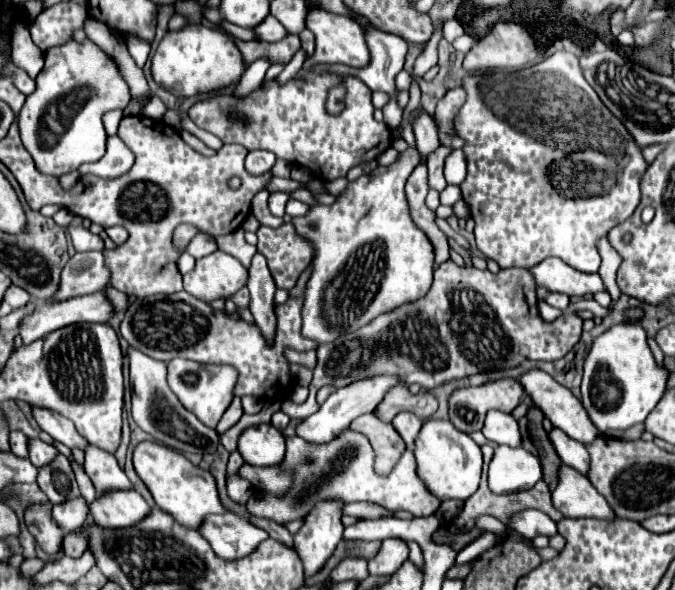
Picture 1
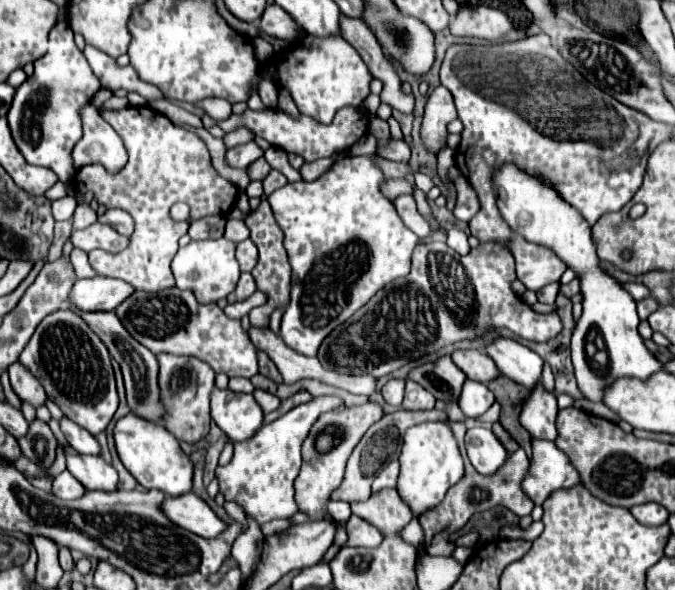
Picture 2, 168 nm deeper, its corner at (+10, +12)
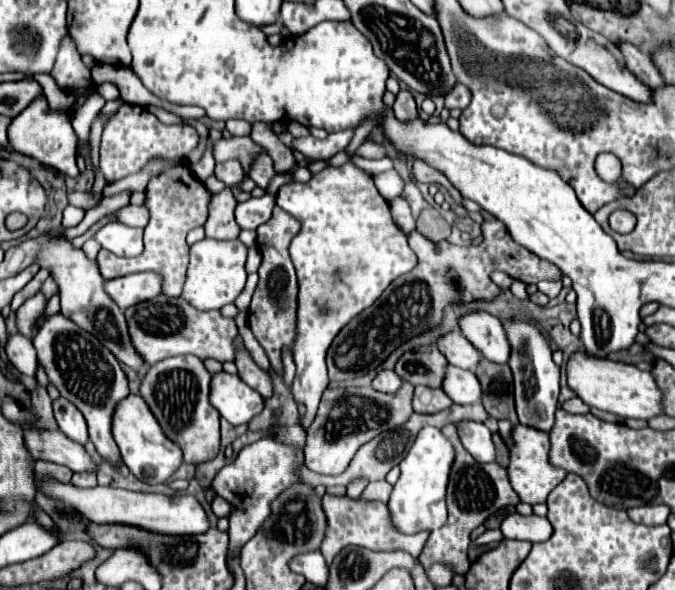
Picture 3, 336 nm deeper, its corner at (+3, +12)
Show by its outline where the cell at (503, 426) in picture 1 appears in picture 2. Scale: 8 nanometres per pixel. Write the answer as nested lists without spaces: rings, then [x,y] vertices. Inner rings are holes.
[[[466,380],[464,388],[462,388],[462,400],[458,402],[464,416],[478,418],[484,412],[488,412],[488,408],[492,404],[494,404],[494,394],[492,394],[492,390],[488,386],[478,384],[474,380]]]

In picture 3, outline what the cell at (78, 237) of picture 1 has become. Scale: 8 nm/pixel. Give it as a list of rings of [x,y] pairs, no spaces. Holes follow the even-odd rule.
[[[113,222],[101,228],[95,238],[105,250],[117,256],[139,256],[143,252],[143,228]]]

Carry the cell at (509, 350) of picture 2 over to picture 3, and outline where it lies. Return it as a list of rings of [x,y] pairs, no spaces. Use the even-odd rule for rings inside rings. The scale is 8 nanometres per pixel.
[[[469,312],[459,318],[461,334],[487,358],[493,362],[507,362],[509,360],[509,342],[505,330],[489,312]]]

